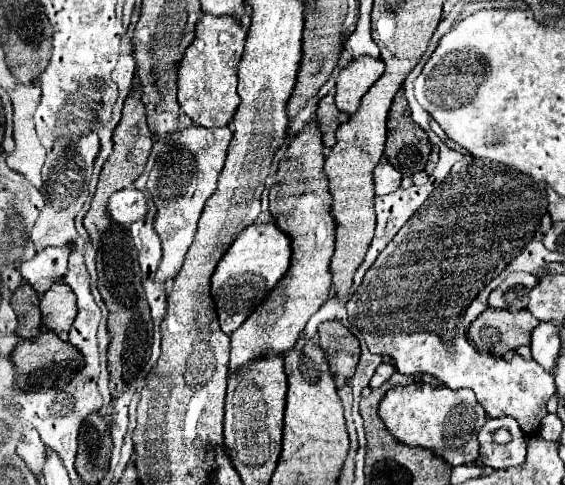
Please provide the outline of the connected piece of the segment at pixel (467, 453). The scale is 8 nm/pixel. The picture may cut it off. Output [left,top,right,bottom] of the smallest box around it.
[378,382,486,466]

